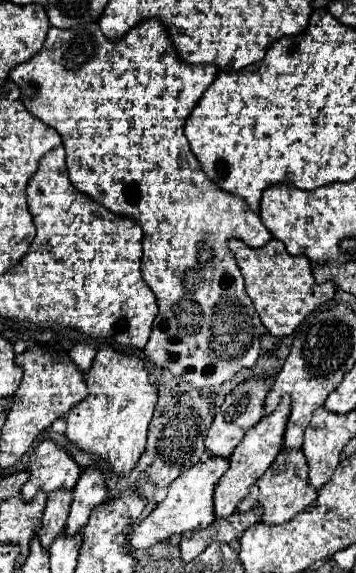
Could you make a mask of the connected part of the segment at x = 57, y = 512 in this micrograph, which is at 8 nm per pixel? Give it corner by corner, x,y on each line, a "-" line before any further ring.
72,492
52,494
52,498
48,498
48,504
42,516
42,526
38,530
38,540
44,550
48,550
54,538
64,530
70,502
72,502

